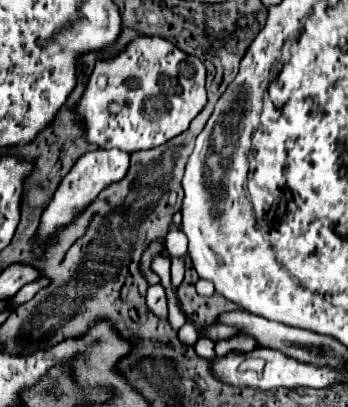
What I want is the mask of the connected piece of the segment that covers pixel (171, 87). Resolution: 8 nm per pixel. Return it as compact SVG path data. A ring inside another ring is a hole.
M138 36L130 44L126 44L118 56L110 60L96 60L96 66L88 78L86 90L74 112L80 116L86 140L96 144L98 148L118 148L128 154L138 150L148 150L162 146L164 142L172 140L174 136L182 134L190 122L198 116L198 112L206 106L206 68L204 64L180 48L176 48L170 40L160 36ZM106 76L106 86L98 86L98 78Z

